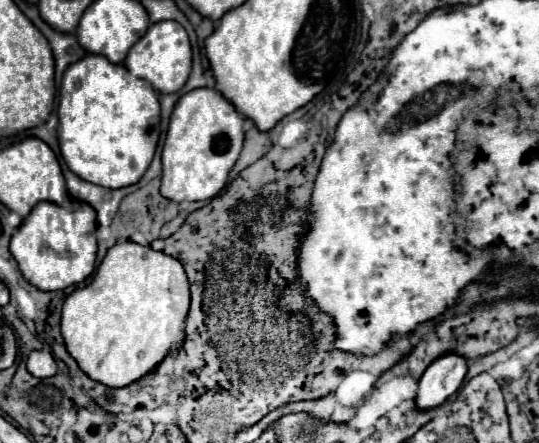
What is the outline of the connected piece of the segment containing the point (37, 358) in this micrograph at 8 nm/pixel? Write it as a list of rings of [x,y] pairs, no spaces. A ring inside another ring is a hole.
[[[34,350],[28,356],[28,370],[36,378],[50,378],[50,376],[56,374],[58,366],[56,366],[56,360],[54,360],[54,356],[50,352],[46,352],[46,350]]]

